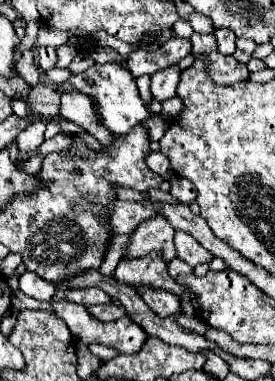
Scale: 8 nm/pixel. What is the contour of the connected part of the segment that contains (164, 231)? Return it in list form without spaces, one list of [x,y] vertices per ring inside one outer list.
[[[164,216],[146,220],[136,228],[136,232],[132,232],[132,242],[124,258],[142,258],[152,250],[160,250],[166,262],[174,260],[176,258],[174,232],[176,230],[168,224],[168,220],[164,220]]]

